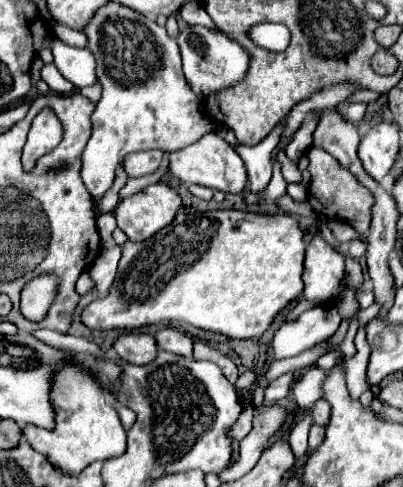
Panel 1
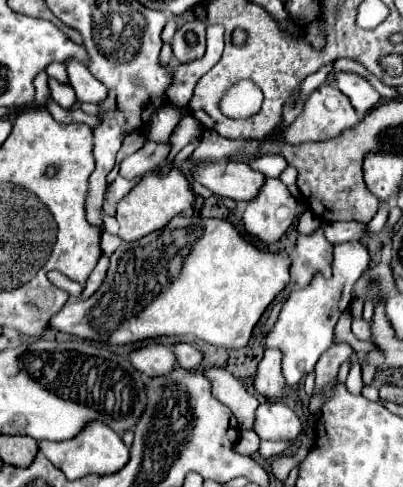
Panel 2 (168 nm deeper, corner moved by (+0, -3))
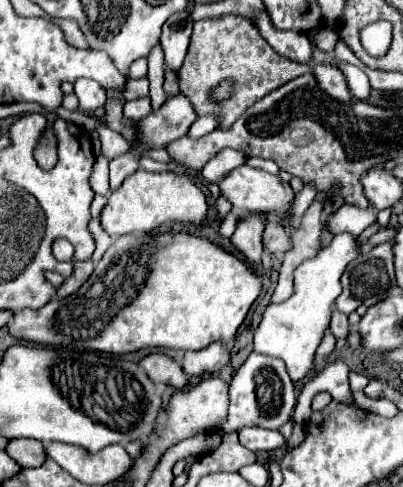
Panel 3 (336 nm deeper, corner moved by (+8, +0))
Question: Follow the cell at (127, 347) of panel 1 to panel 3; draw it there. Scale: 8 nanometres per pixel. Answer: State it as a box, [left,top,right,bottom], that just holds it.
[140,354,188,390]

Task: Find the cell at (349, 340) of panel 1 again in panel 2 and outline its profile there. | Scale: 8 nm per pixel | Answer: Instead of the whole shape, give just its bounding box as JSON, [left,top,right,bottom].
[346,355,362,395]

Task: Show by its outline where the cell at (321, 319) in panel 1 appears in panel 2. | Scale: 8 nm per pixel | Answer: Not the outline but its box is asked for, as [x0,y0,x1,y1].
[254,349,286,397]

